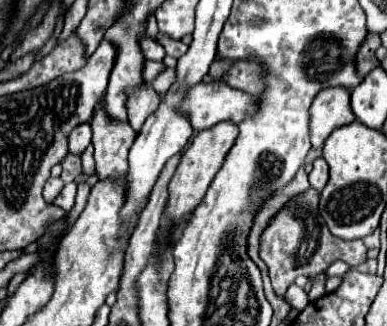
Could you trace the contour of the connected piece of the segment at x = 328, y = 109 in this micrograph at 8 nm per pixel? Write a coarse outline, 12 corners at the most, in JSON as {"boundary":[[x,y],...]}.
{"boundary":[[323,89],[309,115],[311,147],[355,121],[349,91]]}

